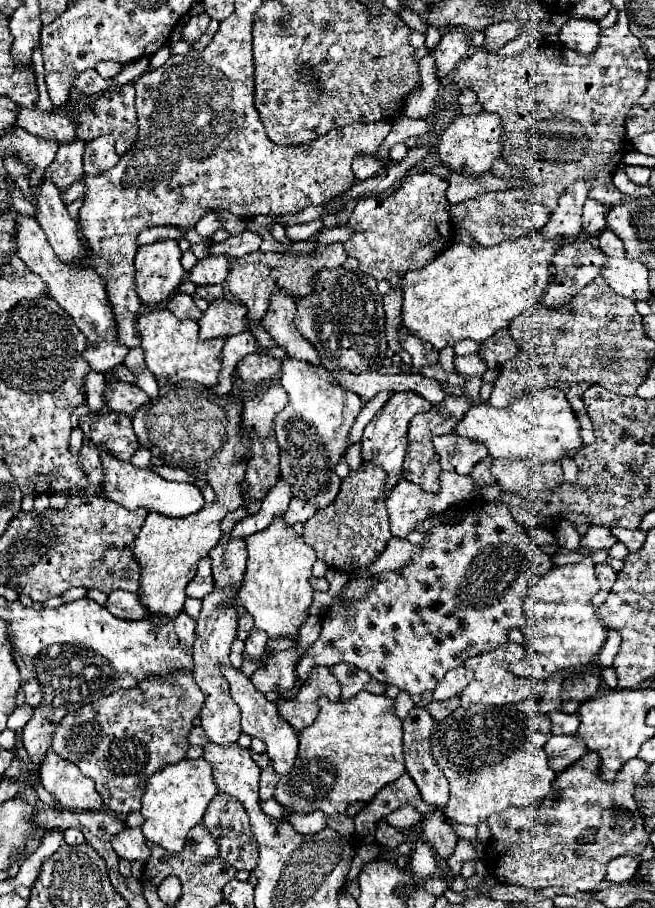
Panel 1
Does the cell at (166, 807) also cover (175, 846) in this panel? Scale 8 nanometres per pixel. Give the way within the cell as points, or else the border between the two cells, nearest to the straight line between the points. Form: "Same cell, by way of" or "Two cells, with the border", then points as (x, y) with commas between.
Same cell, by way of (172, 826)

